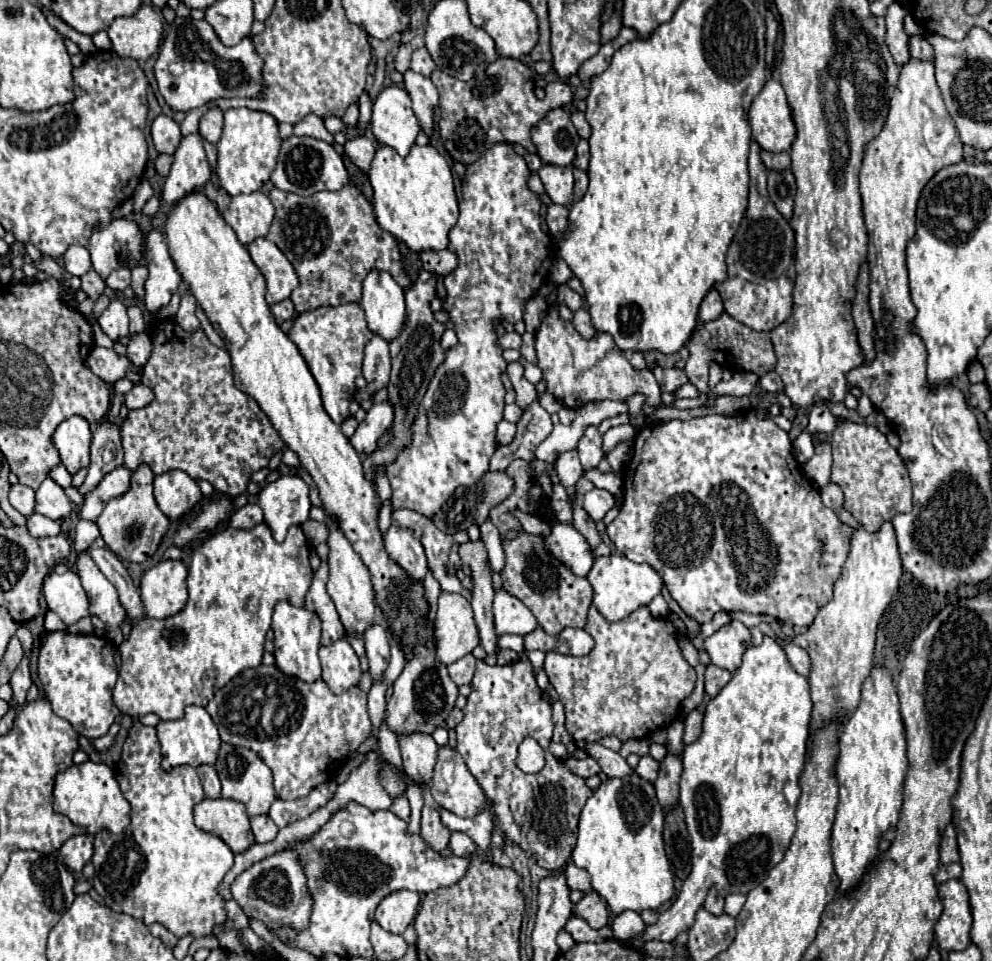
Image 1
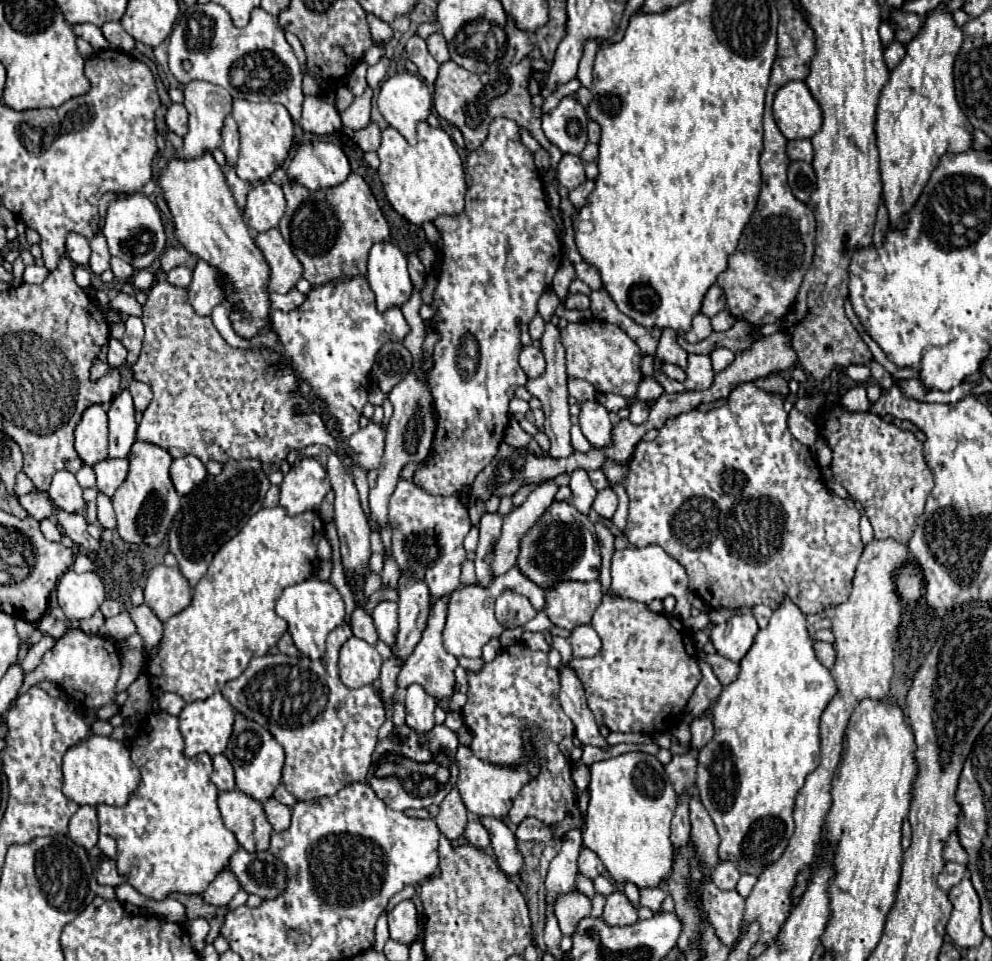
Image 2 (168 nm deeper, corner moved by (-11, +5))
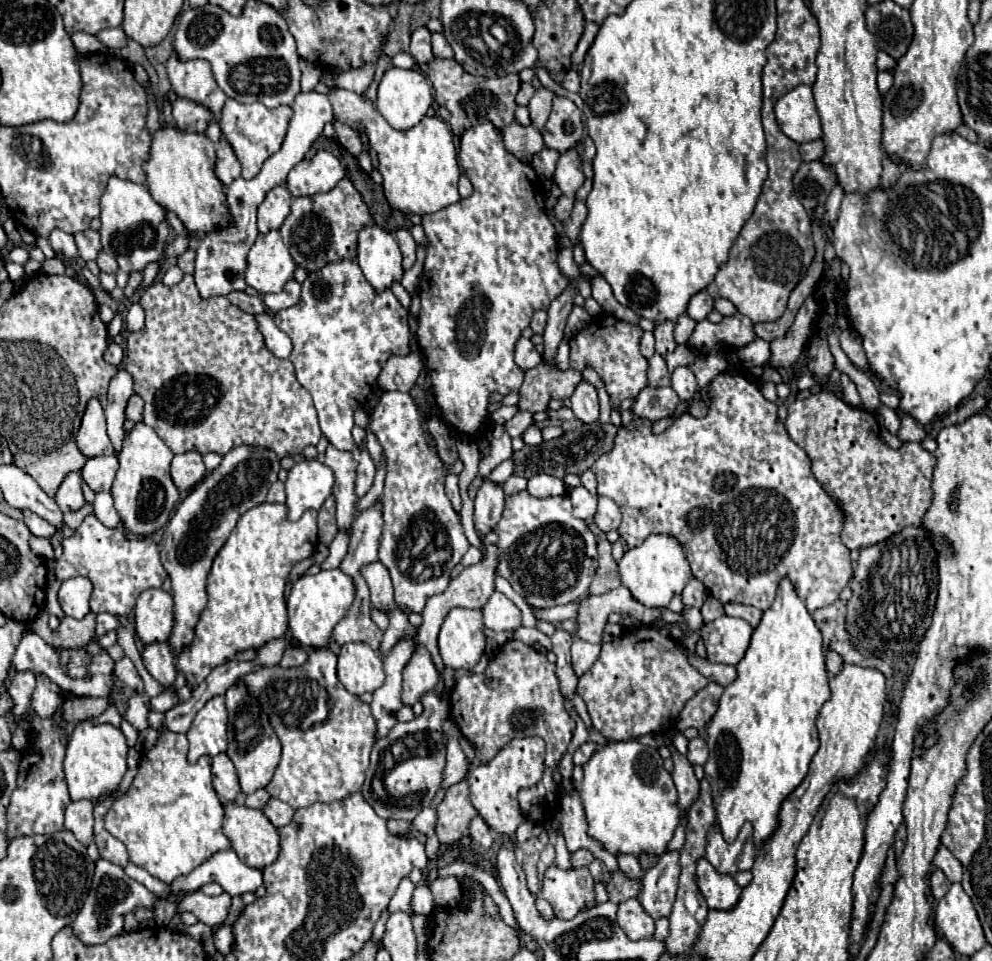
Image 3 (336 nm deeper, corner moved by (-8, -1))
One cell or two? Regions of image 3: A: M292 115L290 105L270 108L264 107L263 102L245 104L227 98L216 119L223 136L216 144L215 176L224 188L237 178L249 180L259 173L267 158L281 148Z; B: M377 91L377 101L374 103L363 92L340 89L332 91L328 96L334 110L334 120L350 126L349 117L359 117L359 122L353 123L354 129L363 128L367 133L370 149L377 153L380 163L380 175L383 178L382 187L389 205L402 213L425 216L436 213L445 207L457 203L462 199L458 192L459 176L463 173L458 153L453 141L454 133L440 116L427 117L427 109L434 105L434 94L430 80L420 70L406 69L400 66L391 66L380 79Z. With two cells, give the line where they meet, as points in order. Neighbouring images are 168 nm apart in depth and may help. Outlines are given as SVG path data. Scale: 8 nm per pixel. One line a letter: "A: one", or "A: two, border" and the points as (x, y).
A: two, border (222, 137), (231, 147), (240, 165), (240, 177)
B: two, border (376, 102), (375, 105), (378, 112), (397, 129), (409, 128), (425, 116)

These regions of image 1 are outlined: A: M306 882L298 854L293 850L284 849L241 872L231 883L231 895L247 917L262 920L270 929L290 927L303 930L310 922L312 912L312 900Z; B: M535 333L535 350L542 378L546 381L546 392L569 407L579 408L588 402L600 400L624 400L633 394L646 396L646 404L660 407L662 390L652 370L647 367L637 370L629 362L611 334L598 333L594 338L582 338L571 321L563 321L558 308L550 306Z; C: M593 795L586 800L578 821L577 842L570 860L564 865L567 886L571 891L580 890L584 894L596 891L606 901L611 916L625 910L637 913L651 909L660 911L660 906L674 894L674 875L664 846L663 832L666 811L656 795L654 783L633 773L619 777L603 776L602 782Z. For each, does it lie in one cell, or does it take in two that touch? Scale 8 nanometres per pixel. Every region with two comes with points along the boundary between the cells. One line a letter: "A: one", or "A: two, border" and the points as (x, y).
A: one
B: one
C: two, border (570, 860), (589, 874), (590, 886), (593, 890)

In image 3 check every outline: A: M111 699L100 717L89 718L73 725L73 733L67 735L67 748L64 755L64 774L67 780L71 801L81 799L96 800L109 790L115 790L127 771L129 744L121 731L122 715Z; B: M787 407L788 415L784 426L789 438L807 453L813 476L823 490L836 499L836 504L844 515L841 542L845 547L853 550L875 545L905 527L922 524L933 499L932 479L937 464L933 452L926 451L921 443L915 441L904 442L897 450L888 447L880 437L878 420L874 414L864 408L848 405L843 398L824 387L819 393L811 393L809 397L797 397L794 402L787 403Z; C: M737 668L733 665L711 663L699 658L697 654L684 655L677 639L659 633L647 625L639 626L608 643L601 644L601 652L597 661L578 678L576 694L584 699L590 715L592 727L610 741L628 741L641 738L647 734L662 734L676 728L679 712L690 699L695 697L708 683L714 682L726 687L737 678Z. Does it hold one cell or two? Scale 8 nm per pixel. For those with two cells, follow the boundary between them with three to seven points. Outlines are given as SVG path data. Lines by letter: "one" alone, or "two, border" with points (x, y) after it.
A: two, border (93, 719), (95, 722), (111, 722), (119, 726)
B: one
C: two, border (688, 657), (690, 664), (710, 681)

